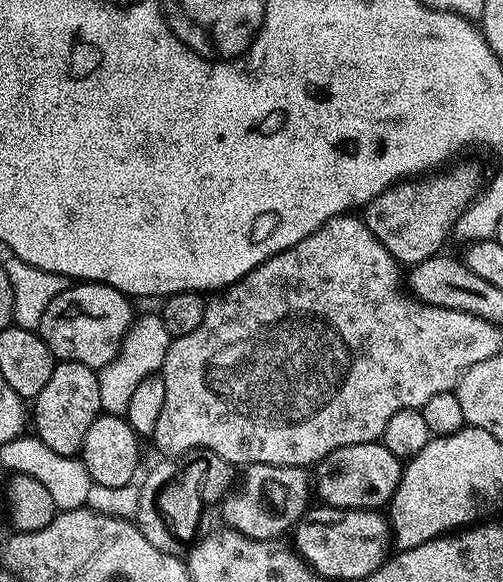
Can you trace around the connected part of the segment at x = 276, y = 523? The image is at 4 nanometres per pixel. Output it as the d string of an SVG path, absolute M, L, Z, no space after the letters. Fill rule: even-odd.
M250 464L243 472L240 489L228 492L219 505L223 523L259 540L274 540L291 533L310 507L310 476L308 480L304 473L307 471L303 467L287 468L281 464Z

